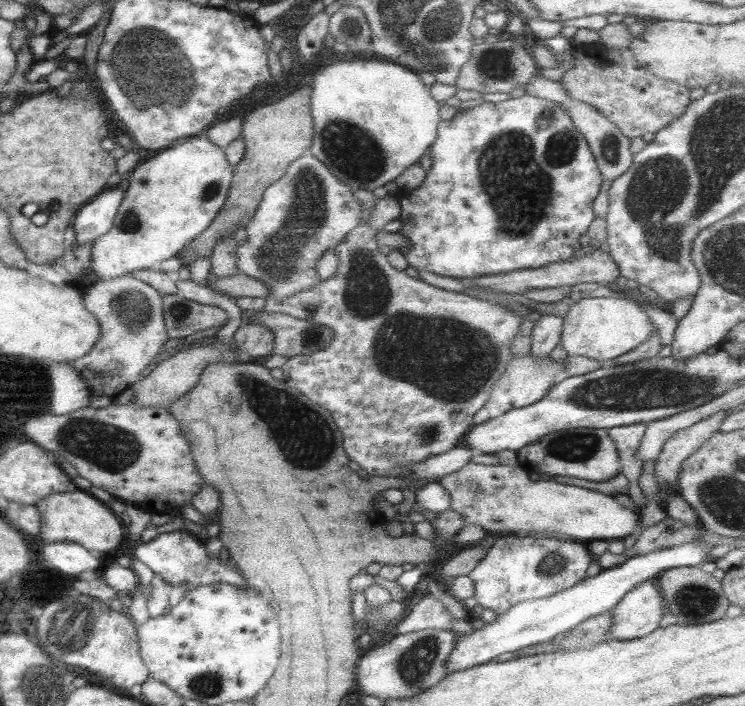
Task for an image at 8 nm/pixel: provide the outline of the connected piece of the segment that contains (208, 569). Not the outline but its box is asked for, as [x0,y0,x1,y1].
[133,530,246,591]

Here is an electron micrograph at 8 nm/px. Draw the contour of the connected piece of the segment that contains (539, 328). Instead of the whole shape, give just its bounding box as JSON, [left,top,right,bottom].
[528,315,562,359]

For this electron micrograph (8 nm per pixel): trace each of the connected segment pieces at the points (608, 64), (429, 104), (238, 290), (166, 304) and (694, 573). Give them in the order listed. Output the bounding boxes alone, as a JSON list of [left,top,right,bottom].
[[558,43,690,138],[307,54,440,191],[206,272,267,299],[162,294,228,342],[654,566,728,624]]

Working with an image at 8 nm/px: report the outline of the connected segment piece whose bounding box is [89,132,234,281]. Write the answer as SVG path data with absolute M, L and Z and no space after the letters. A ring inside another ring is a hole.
M205 132L136 166L111 228L90 245L89 268L96 280L106 281L131 271L151 269L162 260L181 255L183 248L207 228L225 202L233 168L225 159L223 149L213 146L205 138Z

